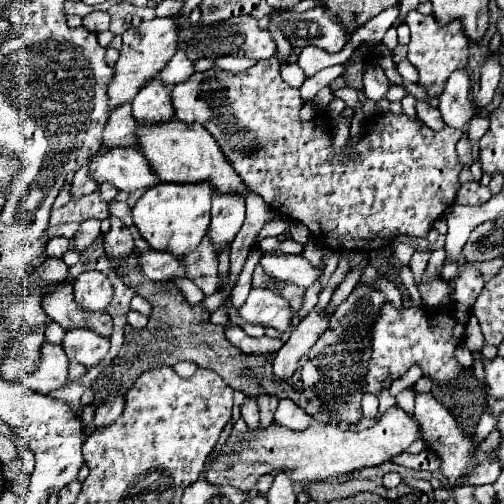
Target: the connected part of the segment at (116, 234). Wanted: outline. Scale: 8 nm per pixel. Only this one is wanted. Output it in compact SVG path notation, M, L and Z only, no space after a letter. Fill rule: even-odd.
M109 216L111 220L111 228L109 232L103 236L105 240L105 252L111 254L111 258L125 258L127 254L133 252L133 236L129 232L129 228L123 224L121 218L117 216Z

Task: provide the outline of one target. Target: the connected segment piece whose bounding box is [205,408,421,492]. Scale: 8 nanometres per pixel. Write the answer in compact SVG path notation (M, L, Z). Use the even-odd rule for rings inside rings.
M389 408L373 428L361 432L323 422L311 422L311 426L301 432L273 424L267 430L245 434L245 438L239 442L227 442L219 456L211 462L205 478L213 486L231 484L241 492L253 490L257 476L261 474L287 472L295 482L329 480L333 476L355 472L363 466L379 466L405 452L419 438L419 422L415 420L415 416L403 412L401 408Z

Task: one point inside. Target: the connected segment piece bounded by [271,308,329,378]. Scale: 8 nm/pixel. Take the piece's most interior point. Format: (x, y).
(313, 325)

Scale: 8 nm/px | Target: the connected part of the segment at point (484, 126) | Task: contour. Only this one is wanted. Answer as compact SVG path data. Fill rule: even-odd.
M473 116L469 121L469 132L475 133L475 137L483 136L489 129L489 118ZM476 127L476 128L474 128ZM483 133L483 134L482 134ZM479 135L479 136L478 136Z

